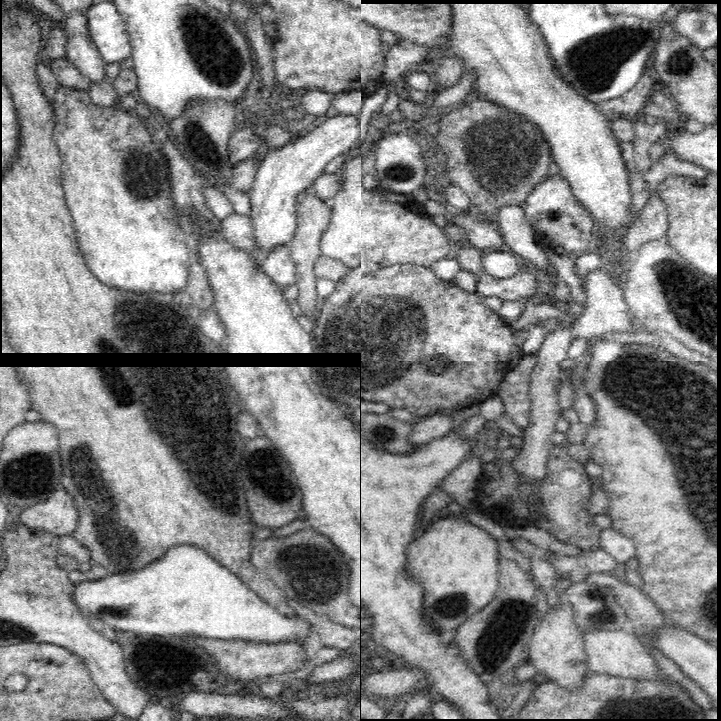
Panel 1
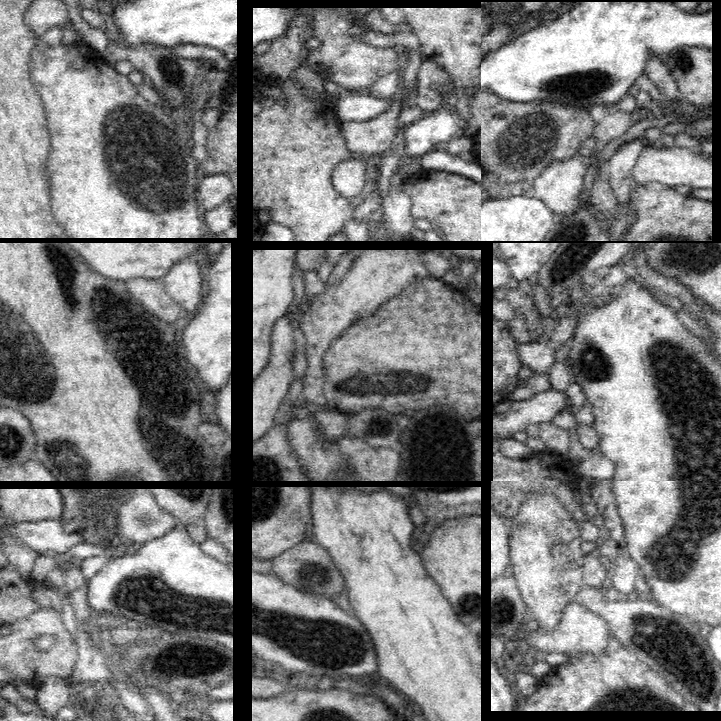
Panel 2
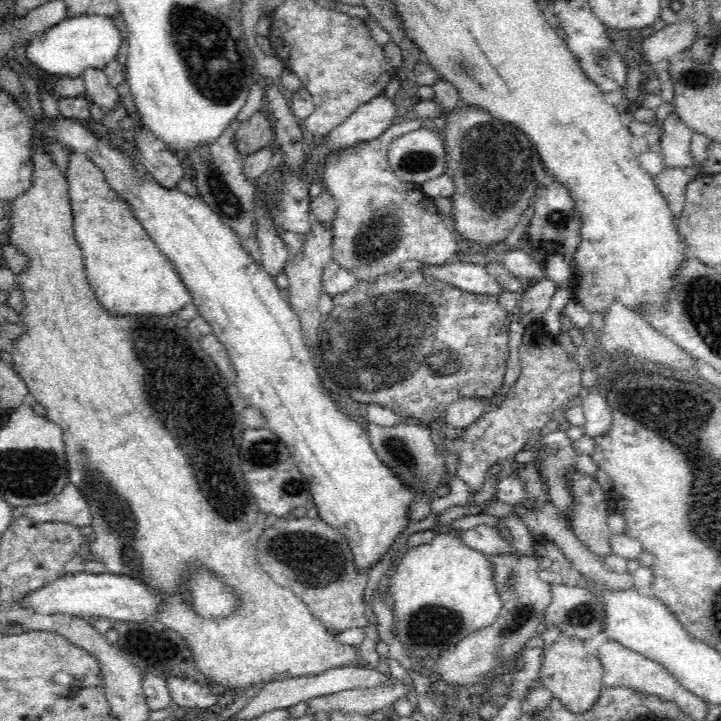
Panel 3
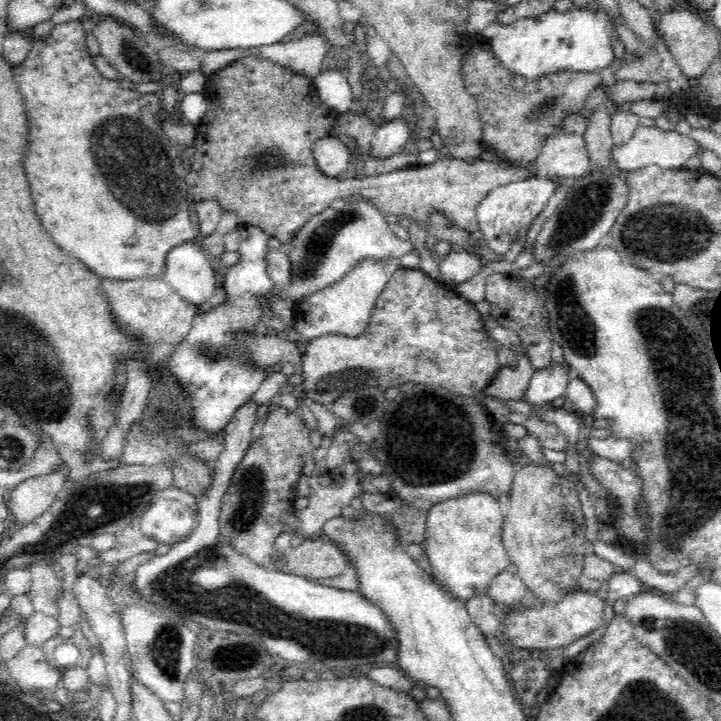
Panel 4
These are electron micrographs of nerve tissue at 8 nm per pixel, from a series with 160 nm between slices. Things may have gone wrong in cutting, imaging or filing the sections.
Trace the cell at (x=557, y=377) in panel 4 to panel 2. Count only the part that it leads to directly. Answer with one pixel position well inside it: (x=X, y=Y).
(x=542, y=407)

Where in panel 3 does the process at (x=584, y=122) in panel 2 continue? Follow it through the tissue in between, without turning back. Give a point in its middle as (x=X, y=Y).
(x=496, y=170)

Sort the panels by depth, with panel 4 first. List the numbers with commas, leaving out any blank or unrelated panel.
4, 2, 1, 3

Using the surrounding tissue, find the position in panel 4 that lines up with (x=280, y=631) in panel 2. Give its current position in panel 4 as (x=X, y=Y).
(x=284, y=628)

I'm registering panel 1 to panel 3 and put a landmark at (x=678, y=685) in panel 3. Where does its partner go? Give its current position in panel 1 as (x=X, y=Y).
(x=674, y=683)

